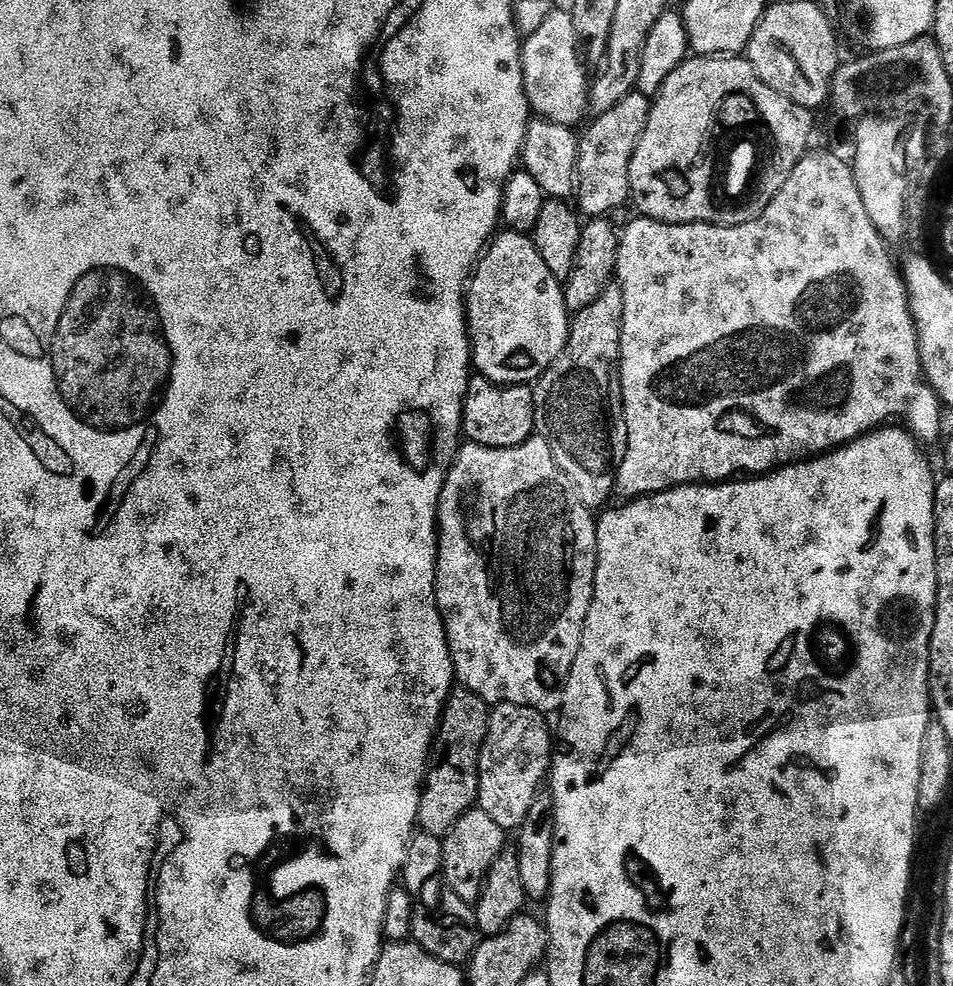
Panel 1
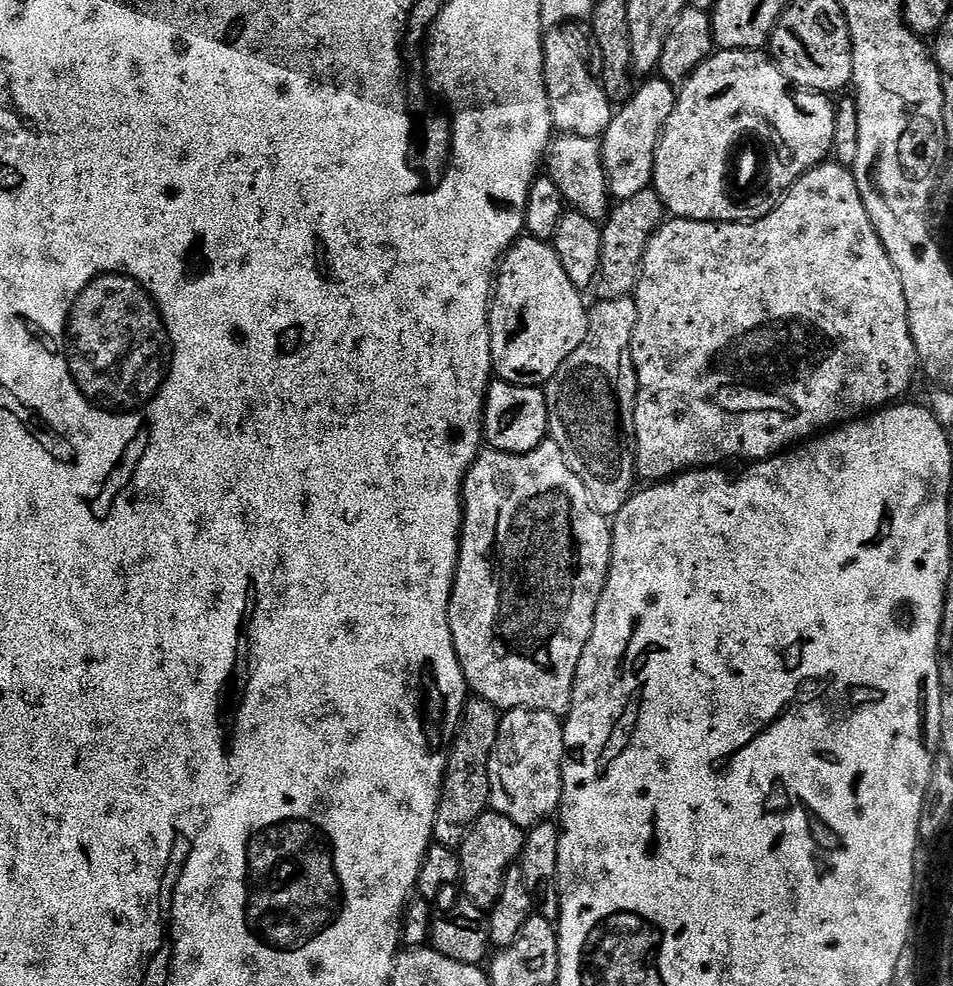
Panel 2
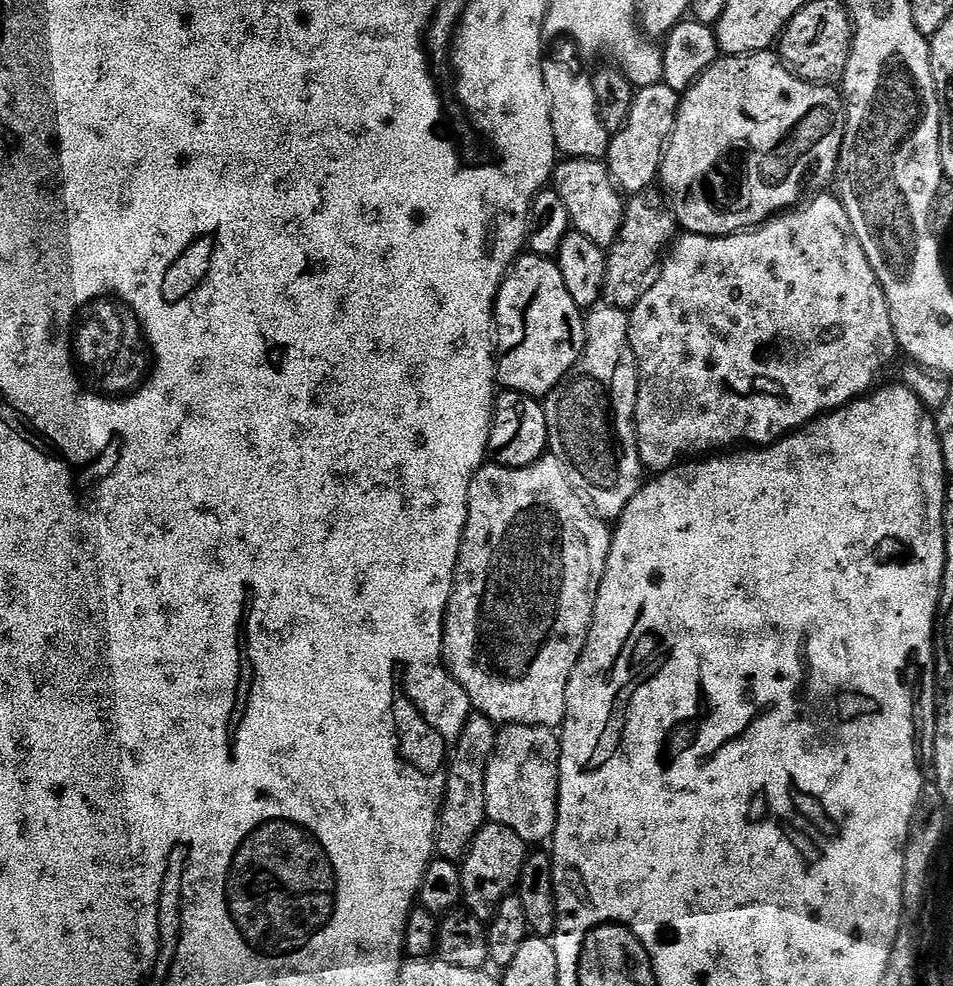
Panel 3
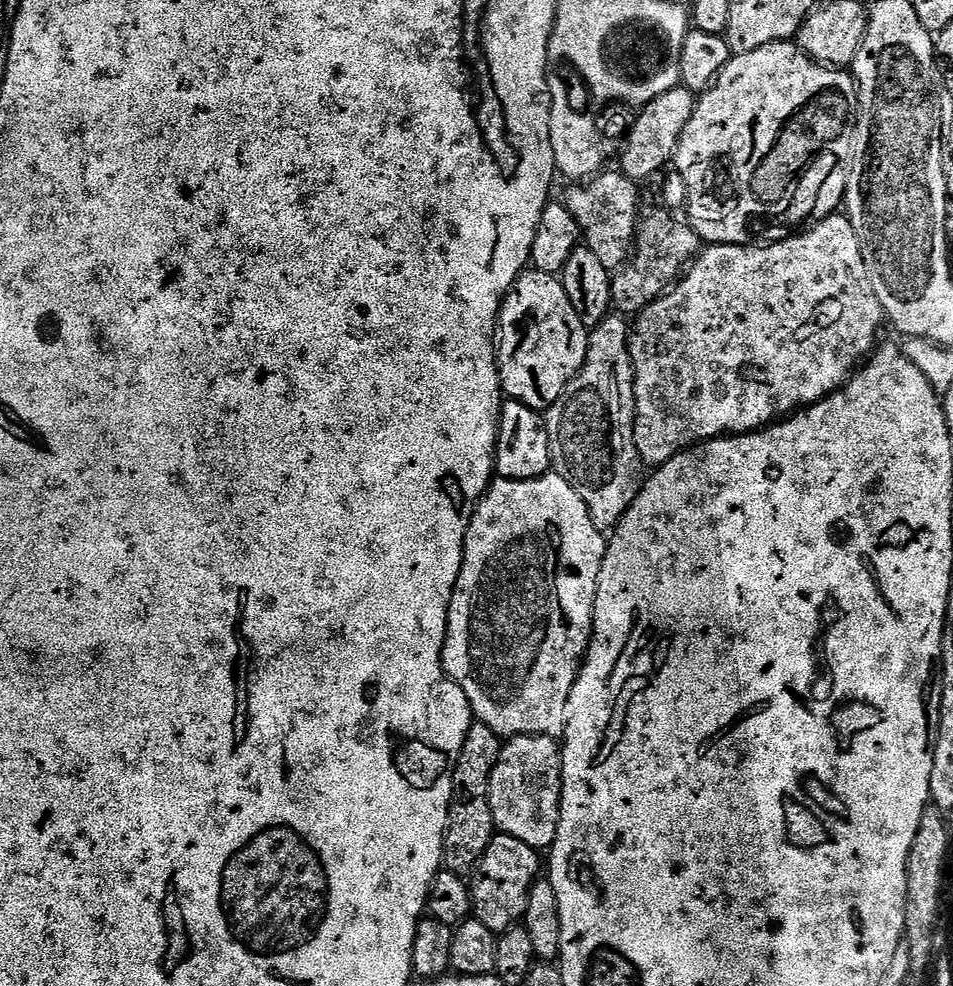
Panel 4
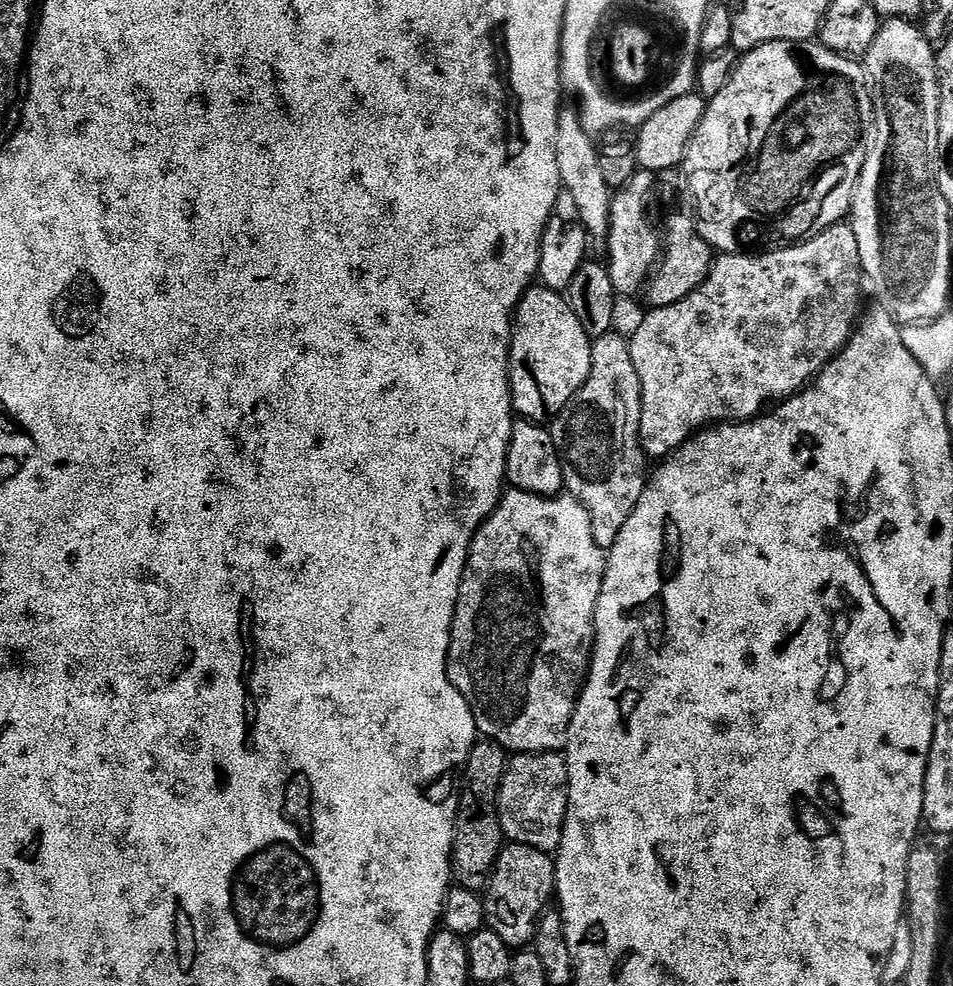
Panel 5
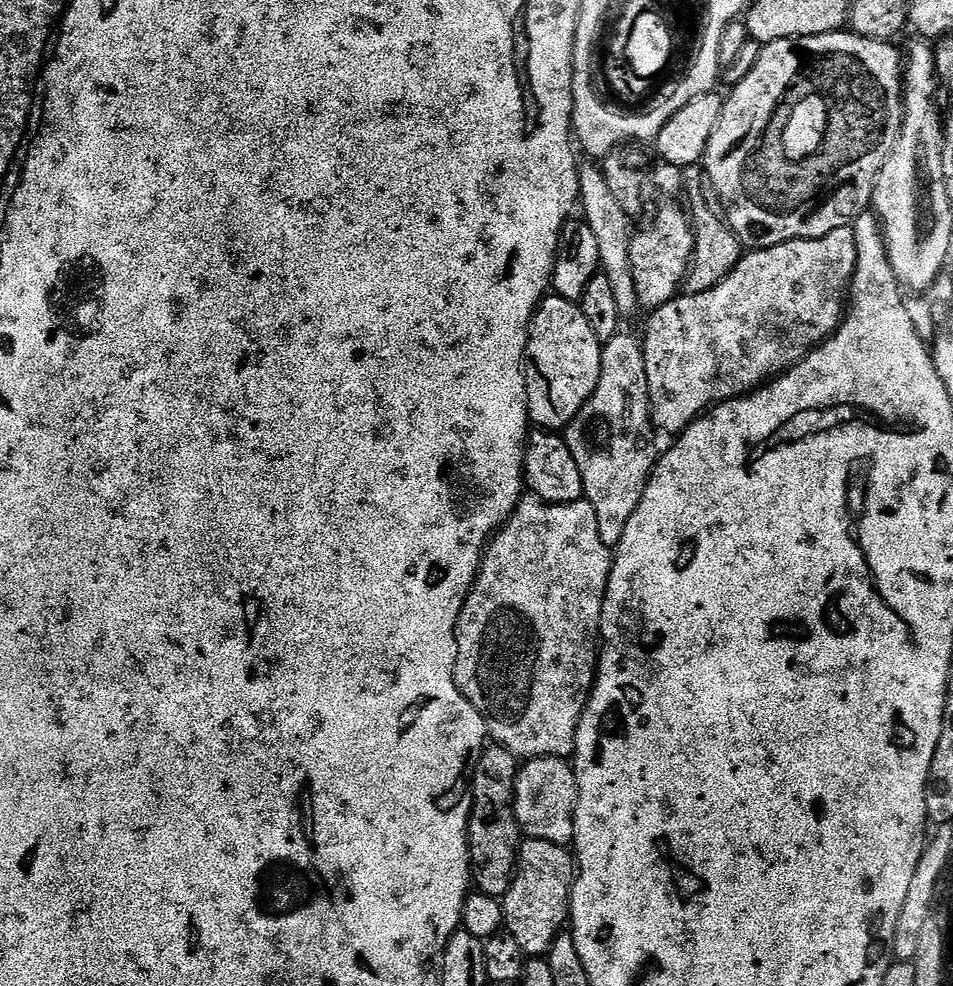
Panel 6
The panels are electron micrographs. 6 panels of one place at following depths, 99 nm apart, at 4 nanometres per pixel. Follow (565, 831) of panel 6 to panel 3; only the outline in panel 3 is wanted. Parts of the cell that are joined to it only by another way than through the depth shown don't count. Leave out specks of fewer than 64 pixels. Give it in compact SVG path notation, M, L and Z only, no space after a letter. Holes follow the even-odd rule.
M509 724L499 729L496 737L496 749L492 752L492 757L488 763L486 774L486 810L488 811L488 820L494 824L501 824L510 830L514 830L514 834L518 834L518 838L522 838L525 842L532 846L540 846L543 842L551 841L552 835L556 833L556 819L558 818L558 798L560 797L560 738L559 735L551 728L535 728L533 724Z

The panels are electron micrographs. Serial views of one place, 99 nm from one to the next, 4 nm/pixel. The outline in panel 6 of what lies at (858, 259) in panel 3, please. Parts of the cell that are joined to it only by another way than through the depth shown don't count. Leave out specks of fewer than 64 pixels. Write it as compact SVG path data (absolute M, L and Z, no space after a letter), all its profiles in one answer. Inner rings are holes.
M845 226L826 234L817 240L787 240L784 244L774 244L771 248L757 248L741 255L738 266L718 286L706 290L702 294L680 294L665 305L655 309L648 320L648 329L644 332L644 360L642 356L642 375L648 383L648 403L652 414L652 423L664 432L680 432L699 412L707 410L711 404L720 404L723 400L735 401L756 391L757 388L769 383L781 372L803 360L813 348L823 344L840 326L846 312L846 297L852 286L852 275L858 262L858 246L856 233L851 227Z

